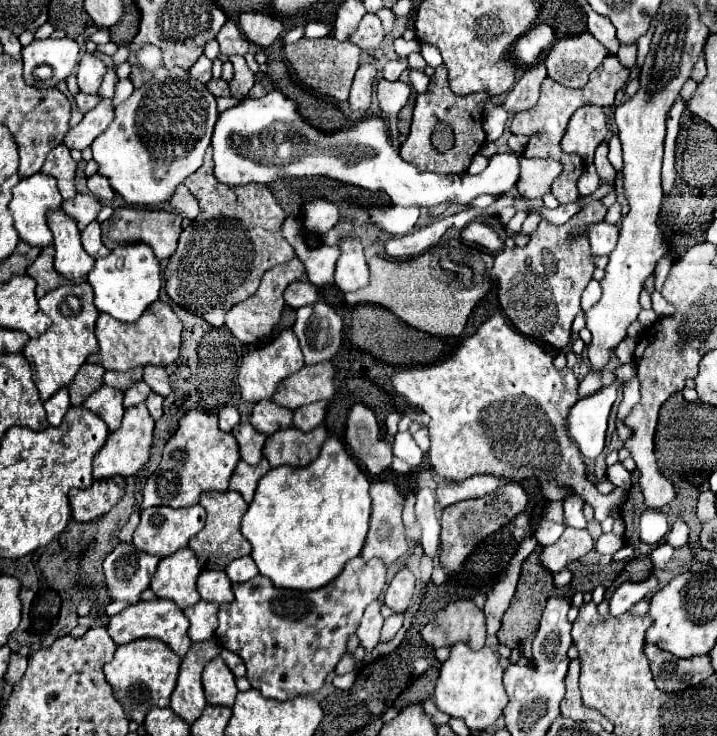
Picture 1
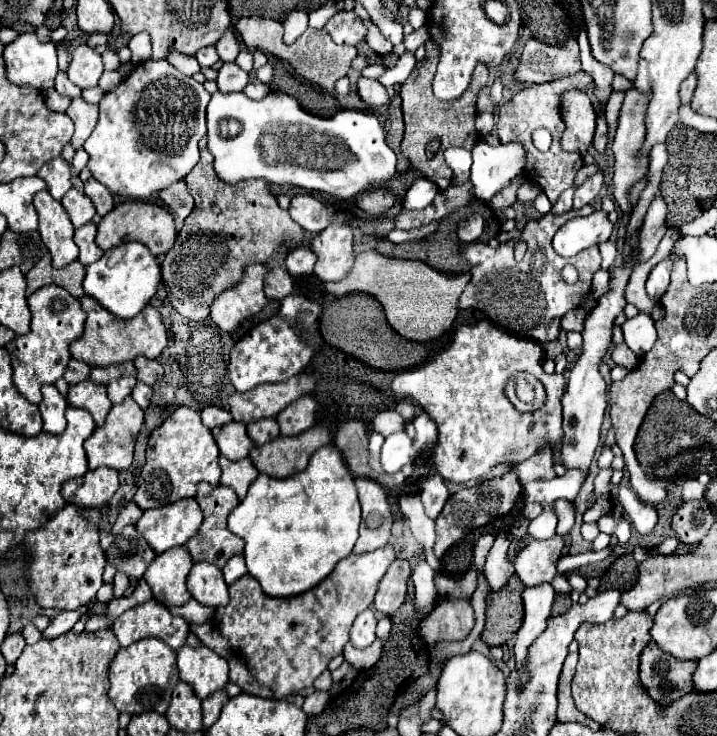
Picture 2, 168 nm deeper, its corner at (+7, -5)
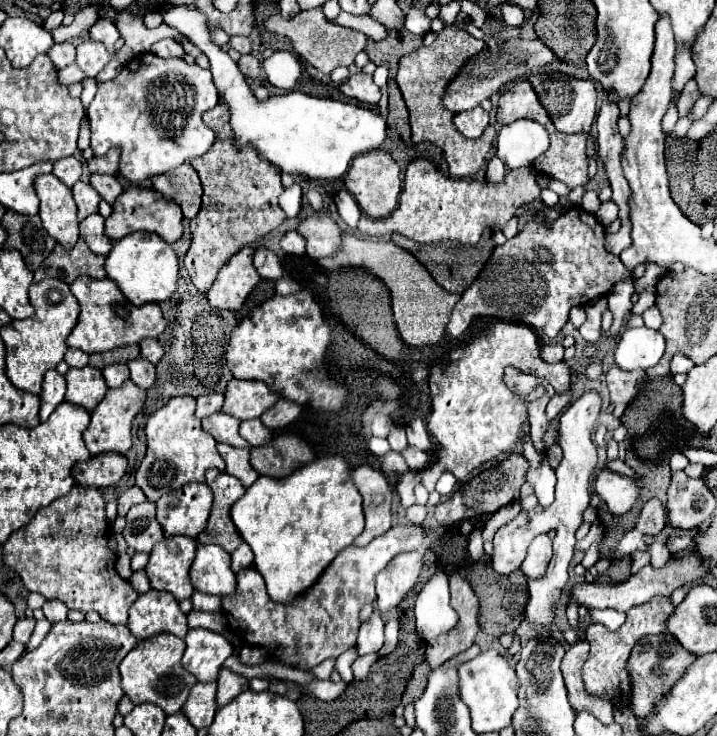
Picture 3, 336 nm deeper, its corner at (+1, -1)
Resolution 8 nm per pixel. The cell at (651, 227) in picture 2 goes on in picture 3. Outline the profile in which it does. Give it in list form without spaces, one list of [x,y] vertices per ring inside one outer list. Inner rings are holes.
[[[644,263],[644,267],[646,267],[644,277],[640,277],[640,279],[634,281],[636,293],[642,293],[642,291],[648,289],[648,287],[656,287],[656,283],[658,283],[658,281],[662,279],[662,275],[666,273],[666,269],[660,267],[660,265],[656,265],[656,263]]]

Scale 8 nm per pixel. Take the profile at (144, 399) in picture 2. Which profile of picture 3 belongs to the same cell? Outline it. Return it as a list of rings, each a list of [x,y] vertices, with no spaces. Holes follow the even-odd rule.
[[[138,357],[138,359],[134,359],[134,361],[128,363],[128,369],[130,369],[130,379],[138,387],[142,387],[142,389],[148,391],[154,385],[154,381],[156,381],[156,369],[154,369],[154,365],[150,361]]]

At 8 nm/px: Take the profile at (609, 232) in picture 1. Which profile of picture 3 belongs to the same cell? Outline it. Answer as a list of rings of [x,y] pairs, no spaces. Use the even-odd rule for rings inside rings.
[[[608,201],[608,203],[602,203],[598,213],[596,213],[596,219],[602,227],[608,227],[610,223],[614,223],[618,219],[618,207],[614,201]]]

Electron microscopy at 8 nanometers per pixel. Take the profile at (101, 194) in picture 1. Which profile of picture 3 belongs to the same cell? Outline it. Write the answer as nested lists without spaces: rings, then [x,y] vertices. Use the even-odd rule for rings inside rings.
[[[92,175],[92,177],[90,177],[90,185],[92,185],[92,187],[98,191],[98,195],[100,195],[106,203],[110,203],[110,205],[114,205],[116,197],[124,191],[122,185],[120,185],[120,181],[118,181],[114,175]]]

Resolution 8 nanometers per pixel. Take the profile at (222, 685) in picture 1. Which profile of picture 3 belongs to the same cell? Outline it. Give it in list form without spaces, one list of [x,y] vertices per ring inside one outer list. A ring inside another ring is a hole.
[[[190,629],[184,641],[186,651],[182,657],[182,667],[186,667],[186,671],[200,683],[216,681],[224,661],[234,655],[232,643],[220,633],[208,629]]]

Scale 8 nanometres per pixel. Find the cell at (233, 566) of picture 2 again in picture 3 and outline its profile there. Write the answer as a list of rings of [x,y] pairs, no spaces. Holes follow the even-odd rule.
[[[242,543],[242,545],[232,553],[232,571],[234,571],[234,573],[240,573],[242,569],[252,567],[252,561],[254,561],[254,557],[252,557],[250,545],[248,545],[248,543]]]

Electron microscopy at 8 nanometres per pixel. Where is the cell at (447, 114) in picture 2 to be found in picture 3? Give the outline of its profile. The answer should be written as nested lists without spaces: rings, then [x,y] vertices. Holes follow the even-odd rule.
[[[446,25],[440,33],[428,33],[424,37],[422,45],[414,53],[402,57],[398,75],[396,75],[398,87],[404,95],[404,101],[410,111],[412,141],[414,143],[430,141],[436,147],[440,147],[444,151],[444,159],[448,163],[448,173],[456,179],[472,177],[480,171],[480,167],[488,159],[488,153],[492,149],[494,135],[496,135],[496,129],[488,127],[478,139],[464,137],[454,127],[454,113],[450,113],[450,109],[446,109],[442,105],[442,97],[446,95],[450,79],[454,79],[456,73],[460,73],[462,65],[466,65],[466,61],[470,57],[474,57],[474,53],[480,53],[482,49],[484,49],[484,41],[474,39],[470,33],[462,31],[456,25]]]

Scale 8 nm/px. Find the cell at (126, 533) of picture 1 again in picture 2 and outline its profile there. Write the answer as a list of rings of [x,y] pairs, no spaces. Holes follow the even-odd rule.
[[[130,501],[130,503],[120,511],[118,519],[114,521],[114,525],[112,525],[112,533],[114,533],[114,535],[120,535],[122,529],[124,529],[128,523],[136,523],[136,521],[140,519],[140,515],[142,515],[142,509],[140,509],[136,503]]]

